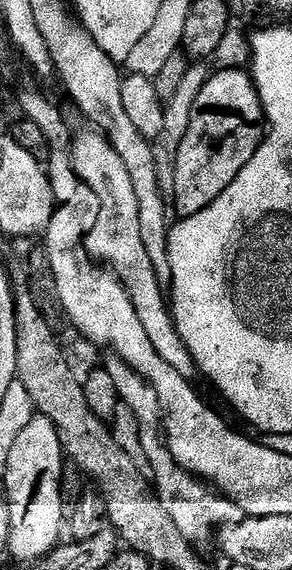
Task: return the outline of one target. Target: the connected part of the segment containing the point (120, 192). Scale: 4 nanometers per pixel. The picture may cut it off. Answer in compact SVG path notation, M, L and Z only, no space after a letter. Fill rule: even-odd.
M87 129L75 136L72 141L72 164L78 177L90 189L94 189L94 197L98 197L98 219L94 229L87 238L89 256L101 264L107 265L120 279L126 289L138 318L146 328L154 350L189 381L197 378L196 362L192 360L190 349L182 341L176 323L172 320L169 302L165 290L154 273L154 265L150 265L150 253L146 253L146 244L142 242L142 225L138 225L138 196L134 193L134 181L130 181L130 173L126 173L126 165L122 165L122 157L114 153L108 138L95 129Z

